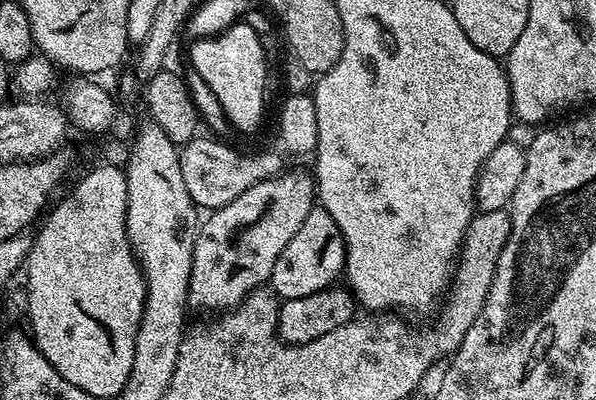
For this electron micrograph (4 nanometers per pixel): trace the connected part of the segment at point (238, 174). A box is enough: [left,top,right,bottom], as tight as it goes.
[179,136,282,212]

